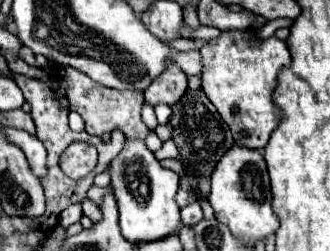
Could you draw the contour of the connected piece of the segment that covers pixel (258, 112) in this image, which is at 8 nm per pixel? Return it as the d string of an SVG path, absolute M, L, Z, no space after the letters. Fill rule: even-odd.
M224 31L218 39L212 39L206 47L202 47L202 89L230 127L236 145L264 149L270 133L278 127L282 117L282 111L272 101L278 85L278 73L290 67L292 57L286 43L276 37L264 39L264 43L256 49L252 49L248 43L250 37L246 37L244 31Z

